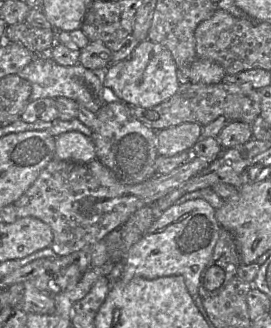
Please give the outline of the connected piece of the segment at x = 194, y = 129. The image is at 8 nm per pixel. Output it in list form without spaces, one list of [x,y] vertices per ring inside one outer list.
[[[187,122],[156,131],[158,154],[171,157],[192,151],[201,138],[203,127],[198,123]]]

